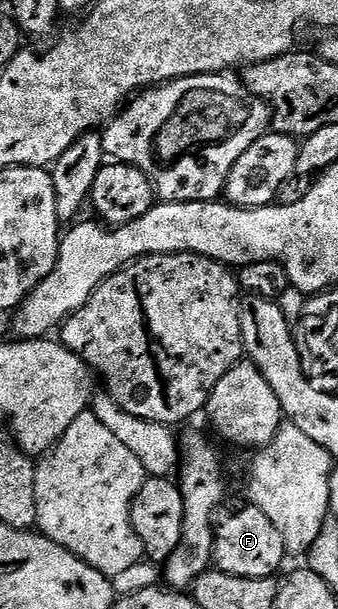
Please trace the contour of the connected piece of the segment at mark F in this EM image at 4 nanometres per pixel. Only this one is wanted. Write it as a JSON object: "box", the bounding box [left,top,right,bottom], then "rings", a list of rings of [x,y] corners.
{"box":[214,505,286,579],"rings":[[[253,505],[233,514],[224,512],[218,517],[214,531],[214,565],[220,572],[235,577],[270,579],[286,563],[286,543],[271,520]]]}

